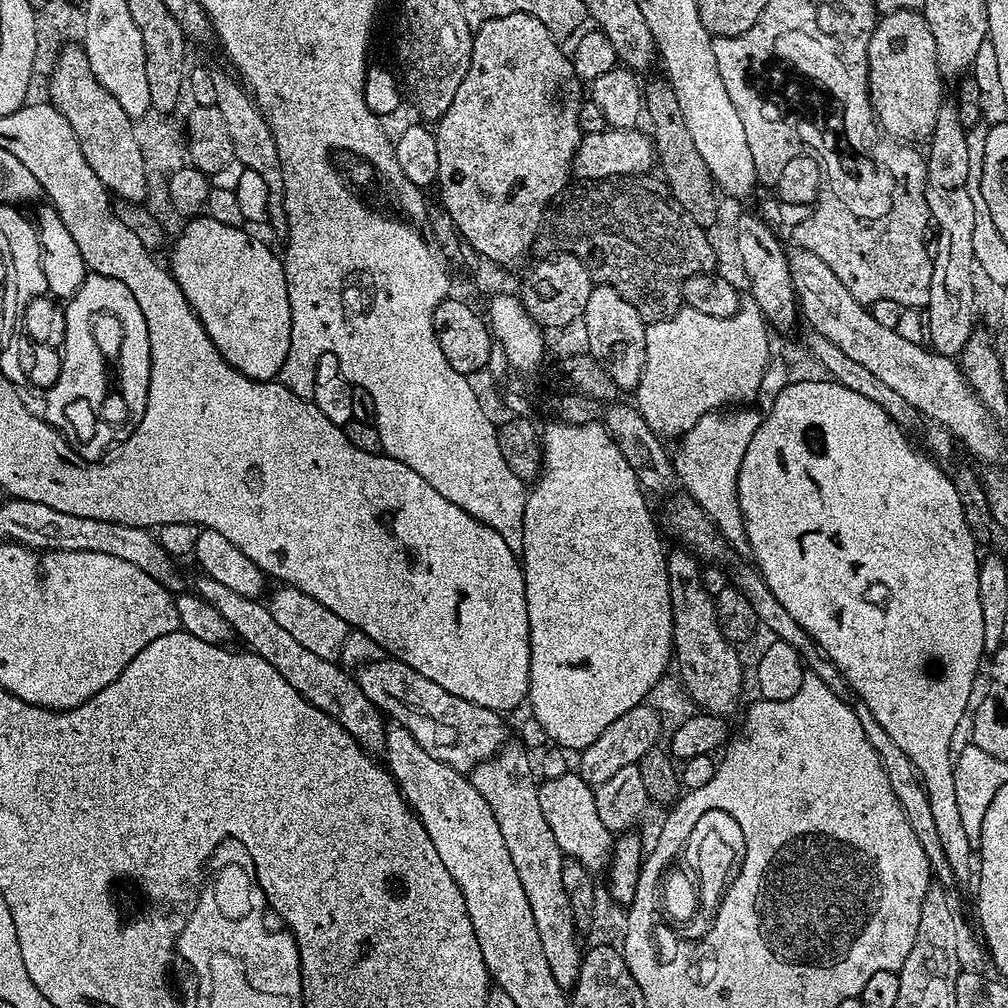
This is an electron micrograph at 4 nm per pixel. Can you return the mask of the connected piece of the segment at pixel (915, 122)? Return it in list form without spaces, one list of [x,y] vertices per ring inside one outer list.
[[[898,10],[897,12],[885,12],[876,21],[876,29],[872,31],[870,46],[868,47],[868,97],[872,99],[872,110],[874,120],[881,129],[885,128],[887,135],[896,142],[920,142],[927,141],[932,135],[934,126],[938,122],[938,110],[946,103],[944,96],[945,77],[940,74],[938,66],[938,46],[934,42],[934,34],[930,34],[930,26],[926,22],[923,11],[920,10]]]

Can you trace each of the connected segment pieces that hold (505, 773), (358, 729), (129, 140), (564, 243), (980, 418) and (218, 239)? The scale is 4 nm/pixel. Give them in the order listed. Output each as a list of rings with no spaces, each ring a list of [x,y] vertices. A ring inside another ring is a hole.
[[[509,742],[490,760],[484,760],[470,773],[472,785],[490,802],[490,810],[494,810],[494,818],[498,818],[498,830],[502,830],[502,838],[506,838],[506,850],[510,850],[510,859],[514,862],[514,870],[518,870],[518,879],[522,881],[522,890],[526,890],[526,898],[530,898],[530,910],[534,910],[534,922],[538,922],[538,934],[542,938],[542,946],[546,950],[546,958],[550,962],[550,970],[554,970],[554,978],[565,990],[571,989],[580,973],[582,948],[576,945],[576,918],[572,907],[568,905],[566,890],[562,890],[562,866],[565,855],[560,851],[558,842],[554,842],[554,833],[546,818],[542,818],[542,806],[538,806],[536,789],[538,781],[532,775],[532,767],[528,761],[529,749],[520,744]]]
[[[200,574],[197,577],[194,585],[196,595],[210,602],[210,606],[214,606],[214,610],[218,610],[218,614],[222,614],[226,622],[230,622],[233,633],[237,637],[241,636],[251,651],[266,658],[266,662],[270,662],[270,666],[274,666],[274,670],[278,670],[278,674],[282,674],[282,678],[286,678],[286,682],[290,682],[290,686],[294,686],[294,690],[298,690],[298,694],[302,694],[306,702],[330,714],[330,718],[334,718],[341,729],[366,750],[383,749],[385,717],[380,709],[374,706],[374,702],[370,702],[370,698],[362,694],[359,684],[351,675],[347,676],[348,672],[339,663],[323,660],[318,654],[306,650],[293,635],[289,635],[289,631],[278,626],[267,603],[259,599],[251,600],[242,594],[234,594],[234,590],[222,586],[222,582],[214,582],[214,578],[209,576]]]
[[[65,43],[60,48],[47,82],[47,99],[56,107],[58,114],[70,122],[70,130],[74,130],[74,138],[78,138],[82,158],[90,162],[90,170],[98,174],[102,186],[116,200],[127,200],[129,204],[144,202],[148,196],[145,167],[135,138],[133,117],[128,116],[104,89],[102,82],[94,78],[94,70],[90,70],[90,62],[79,43]]]
[[[641,174],[638,176],[616,176],[613,180],[590,180],[587,182],[577,183],[575,186],[569,187],[560,193],[551,204],[548,205],[544,213],[543,231],[548,231],[548,236],[557,244],[560,252],[569,252],[574,254],[581,262],[588,267],[588,273],[592,276],[596,284],[609,284],[614,290],[618,290],[618,294],[622,294],[622,298],[626,298],[626,302],[630,302],[630,306],[634,306],[634,310],[638,310],[638,314],[648,324],[653,324],[659,320],[665,320],[666,317],[672,316],[675,312],[679,312],[682,307],[682,289],[684,280],[687,276],[693,276],[699,272],[713,271],[717,266],[716,252],[712,249],[712,244],[708,241],[705,225],[698,223],[690,213],[684,209],[683,204],[679,204],[672,197],[672,191],[668,189],[663,179],[652,177],[652,174]]]
[[[796,250],[795,253],[793,251],[788,257],[788,265],[792,275],[792,289],[796,291],[799,315],[803,319],[804,316],[808,319],[807,327],[811,331],[822,334],[823,338],[834,342],[835,346],[838,346],[847,357],[858,362],[863,369],[870,370],[875,377],[886,382],[896,393],[902,394],[902,397],[924,413],[932,423],[947,429],[957,441],[962,440],[978,459],[996,460],[1003,454],[1004,440],[1000,437],[999,430],[996,429],[997,417],[993,416],[987,406],[978,399],[975,390],[968,385],[968,380],[959,363],[953,357],[933,352],[931,347],[923,343],[922,345],[915,344],[910,337],[895,332],[888,324],[883,324],[872,313],[875,311],[860,304],[858,298],[854,298],[854,294],[850,294],[846,286],[842,286],[838,274],[834,274],[834,270],[830,270],[830,266],[826,266],[826,262],[822,262],[822,258],[818,258],[813,252]]]
[[[207,214],[189,219],[173,239],[176,241],[172,244],[172,257],[166,260],[166,264],[186,302],[204,324],[206,334],[210,334],[210,342],[218,346],[222,358],[226,358],[234,370],[246,374],[252,380],[276,380],[290,350],[290,298],[284,262],[258,237],[244,231],[243,227],[235,228],[216,222]]]

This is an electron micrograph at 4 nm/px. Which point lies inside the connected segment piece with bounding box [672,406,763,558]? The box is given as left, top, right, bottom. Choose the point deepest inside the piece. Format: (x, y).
(709, 456)

